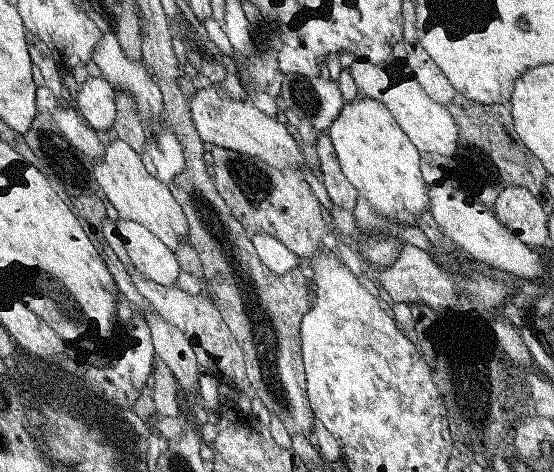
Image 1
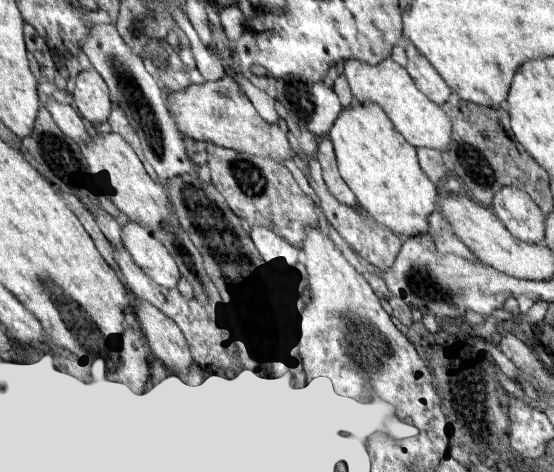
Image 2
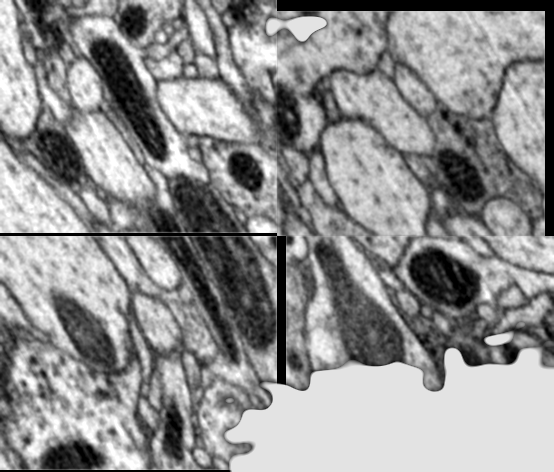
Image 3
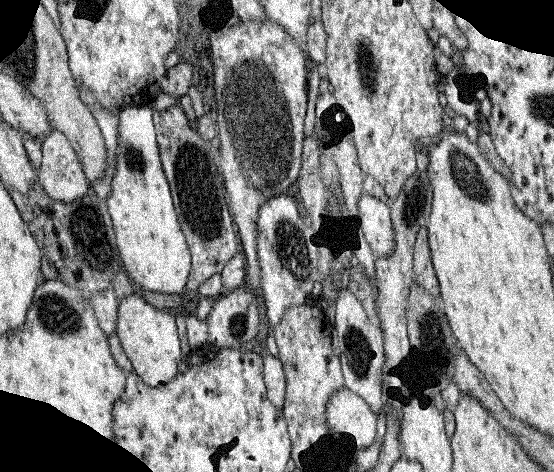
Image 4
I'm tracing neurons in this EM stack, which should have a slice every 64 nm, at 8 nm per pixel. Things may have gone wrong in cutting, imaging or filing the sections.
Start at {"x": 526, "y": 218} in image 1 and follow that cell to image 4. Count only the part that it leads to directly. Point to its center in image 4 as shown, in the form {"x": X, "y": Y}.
{"x": 61, "y": 175}

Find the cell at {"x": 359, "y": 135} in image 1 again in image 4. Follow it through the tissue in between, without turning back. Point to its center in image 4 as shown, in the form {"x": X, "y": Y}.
{"x": 150, "y": 243}

